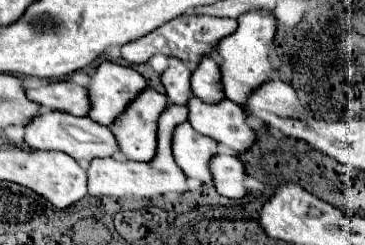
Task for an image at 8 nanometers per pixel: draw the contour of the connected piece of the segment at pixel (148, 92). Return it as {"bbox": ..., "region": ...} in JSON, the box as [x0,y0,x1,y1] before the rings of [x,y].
{"bbox":[111,87,167,161],"region":[[[147,87],[113,121],[111,133],[117,137],[123,157],[133,161],[153,159],[157,149],[157,119],[165,107],[167,97]]]}

